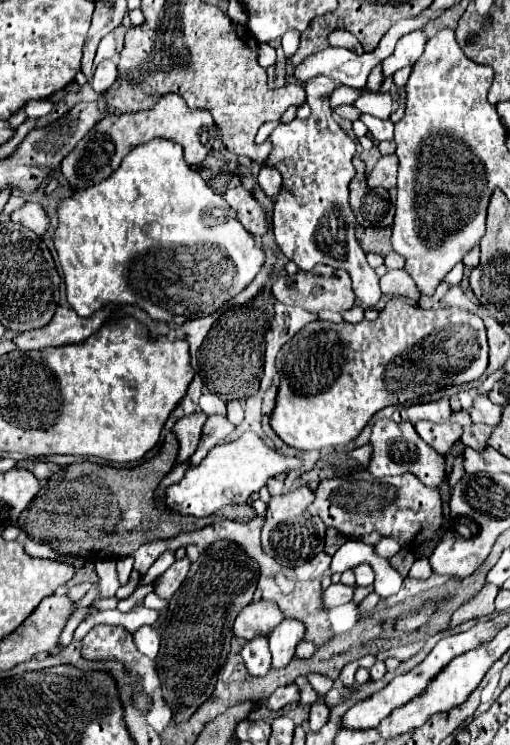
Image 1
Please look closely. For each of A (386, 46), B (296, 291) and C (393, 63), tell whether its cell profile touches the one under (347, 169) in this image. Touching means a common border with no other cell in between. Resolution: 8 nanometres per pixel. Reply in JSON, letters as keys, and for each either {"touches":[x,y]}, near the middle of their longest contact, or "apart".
{"A":{"touches":[324,76]},"B":{"touches":[338,268]},"C":"apart"}

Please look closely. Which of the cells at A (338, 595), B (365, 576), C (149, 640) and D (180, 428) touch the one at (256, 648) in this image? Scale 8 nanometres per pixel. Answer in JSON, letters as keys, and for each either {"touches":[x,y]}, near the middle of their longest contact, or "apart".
{"A":"apart","B":"apart","C":"apart","D":"apart"}

